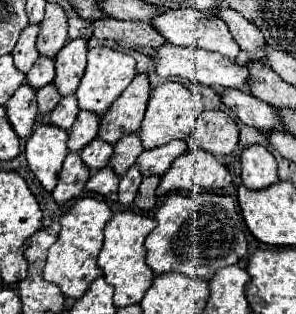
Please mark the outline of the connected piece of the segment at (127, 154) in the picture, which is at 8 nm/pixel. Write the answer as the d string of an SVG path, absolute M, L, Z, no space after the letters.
M131 133L131 135L125 135L123 139L119 139L115 145L113 145L113 155L109 159L109 167L119 175L123 177L123 173L127 173L127 169L131 165L135 165L139 153L143 151L143 145L141 145L141 139L137 133Z

